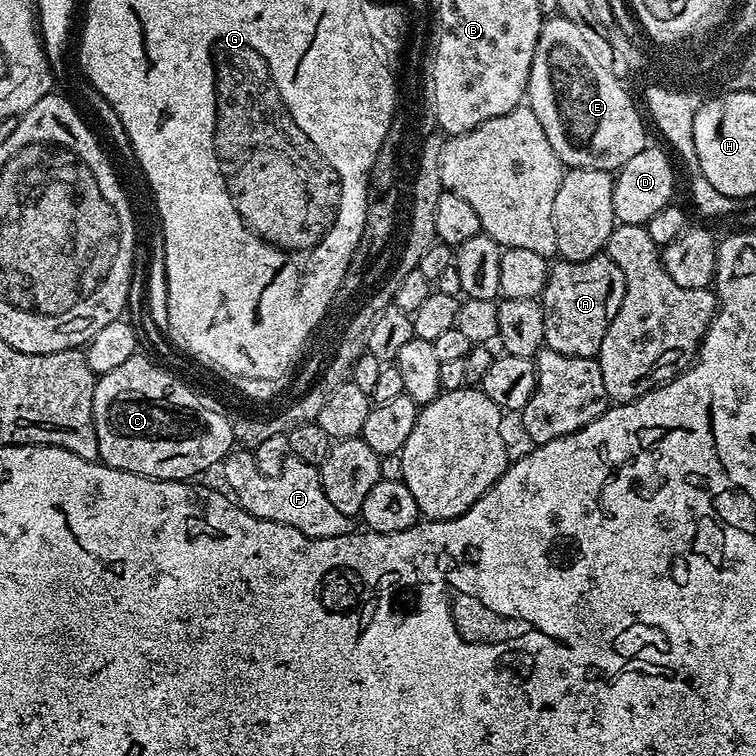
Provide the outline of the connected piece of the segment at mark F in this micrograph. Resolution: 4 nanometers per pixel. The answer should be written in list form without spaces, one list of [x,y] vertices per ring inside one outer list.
[[[288,458],[279,465],[276,476],[267,476],[266,473],[260,472],[261,465],[251,459],[232,459],[223,461],[224,480],[236,491],[234,496],[240,507],[246,509],[250,515],[294,526],[313,540],[345,536],[347,532],[353,531],[353,517],[342,514],[342,510],[338,510],[338,506],[334,506],[334,502],[326,498],[326,490],[320,481],[317,465],[297,458]]]

